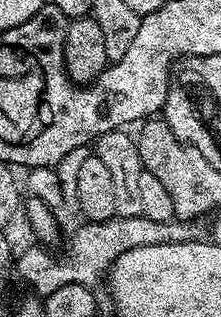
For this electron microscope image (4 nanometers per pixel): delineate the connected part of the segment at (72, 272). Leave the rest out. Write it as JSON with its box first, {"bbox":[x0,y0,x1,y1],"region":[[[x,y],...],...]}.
{"bbox":[16,215,203,298],"region":[[[141,215],[136,217],[115,218],[112,220],[96,220],[82,222],[82,225],[70,236],[66,244],[66,254],[53,256],[46,246],[26,248],[22,257],[16,260],[16,276],[23,280],[35,297],[45,298],[52,295],[60,286],[69,284],[85,284],[94,286],[98,279],[109,273],[111,266],[128,250],[136,250],[140,246],[160,246],[161,244],[189,244],[197,241],[203,225],[198,222],[183,222],[177,218],[168,222],[152,222]]]}

